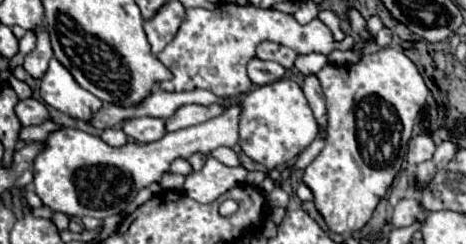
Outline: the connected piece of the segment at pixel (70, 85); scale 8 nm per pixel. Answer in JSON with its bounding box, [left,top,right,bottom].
[40,58,102,122]

